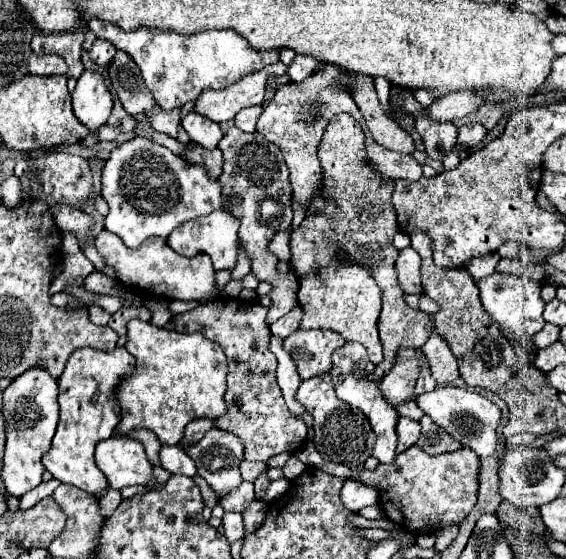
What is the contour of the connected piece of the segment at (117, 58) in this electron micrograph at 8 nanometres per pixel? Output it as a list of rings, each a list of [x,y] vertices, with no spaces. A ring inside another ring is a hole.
[[[116,51],[112,63],[108,65],[108,77],[118,99],[130,115],[144,113],[154,107],[154,99],[144,87],[138,65],[124,51]]]

